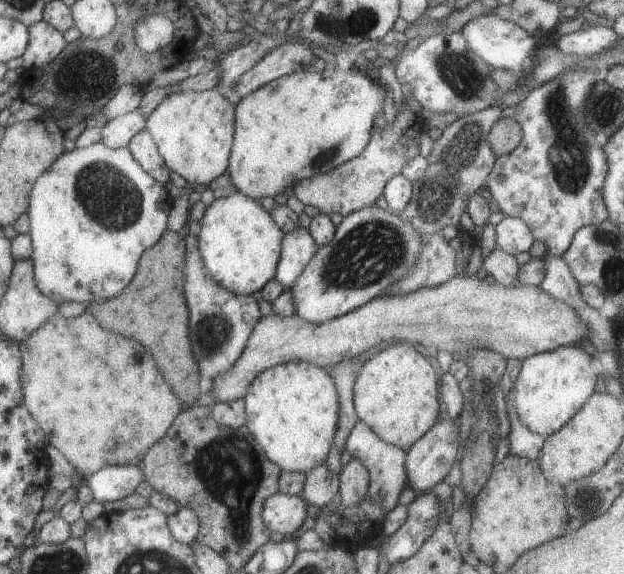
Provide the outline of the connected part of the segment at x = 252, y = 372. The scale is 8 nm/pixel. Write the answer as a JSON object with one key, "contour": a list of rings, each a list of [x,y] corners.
{"contour":[[[453,276],[443,284],[412,290],[407,294],[385,293],[368,300],[363,306],[315,324],[307,322],[295,313],[290,317],[279,315],[262,316],[253,327],[246,340],[245,348],[233,366],[223,374],[212,379],[210,390],[215,394],[215,402],[229,402],[244,398],[250,382],[265,369],[291,361],[305,361],[318,367],[331,367],[345,359],[361,357],[369,348],[380,342],[421,344],[425,348],[445,350],[449,354],[465,354],[469,349],[489,349],[502,354],[506,359],[522,360],[538,352],[555,350],[560,346],[579,345],[581,339],[588,339],[588,329],[580,321],[572,308],[564,302],[550,297],[540,287],[515,284],[510,287],[498,282],[487,283],[485,279],[472,276]]]}

